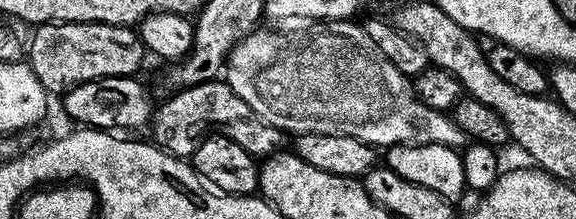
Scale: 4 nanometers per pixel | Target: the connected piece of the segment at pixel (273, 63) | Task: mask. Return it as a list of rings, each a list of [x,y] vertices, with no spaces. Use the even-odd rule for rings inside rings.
[[[299,17],[282,21],[280,26],[273,26],[273,29],[265,27],[256,27],[234,46],[223,74],[233,92],[271,127],[277,127],[287,134],[293,132],[292,135],[295,136],[353,136],[376,148],[421,144],[459,148],[464,145],[462,142],[465,141],[465,133],[454,117],[448,116],[444,111],[429,108],[429,104],[421,101],[415,94],[412,79],[397,72],[397,68],[393,68],[393,64],[385,60],[381,48],[377,48],[377,44],[369,40],[362,25],[356,21],[311,21]]]

